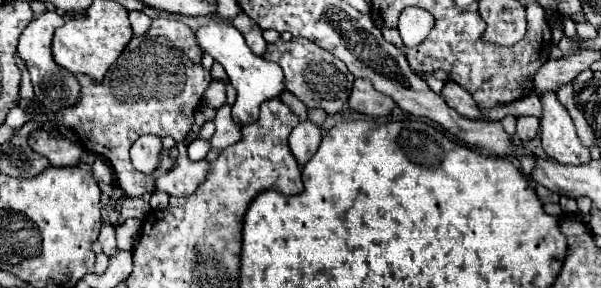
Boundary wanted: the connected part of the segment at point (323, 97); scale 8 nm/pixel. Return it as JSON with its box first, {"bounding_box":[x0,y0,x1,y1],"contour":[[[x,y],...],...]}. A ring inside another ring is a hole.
{"bounding_box":[264,37,354,115],"contour":[[[294,37],[290,41],[278,39],[276,43],[268,45],[264,59],[274,61],[282,67],[284,89],[294,93],[306,107],[324,109],[328,115],[334,115],[348,101],[348,95],[350,95],[350,89],[354,83],[354,75],[348,71],[348,67],[342,61],[338,61],[326,49],[320,49],[314,41],[302,39],[302,37]]]}

